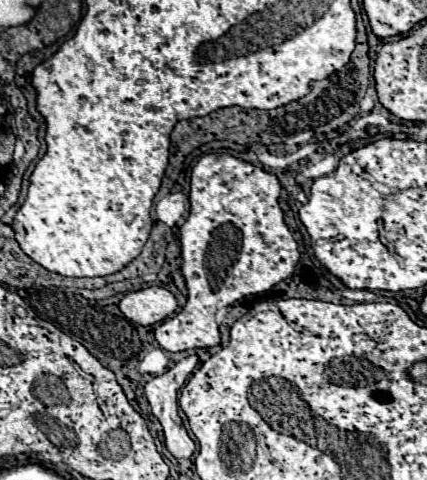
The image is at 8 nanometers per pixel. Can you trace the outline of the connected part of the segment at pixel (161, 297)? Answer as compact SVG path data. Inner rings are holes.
M151 285L125 293L119 309L129 321L137 325L155 325L175 313L177 299L171 295L171 291Z

